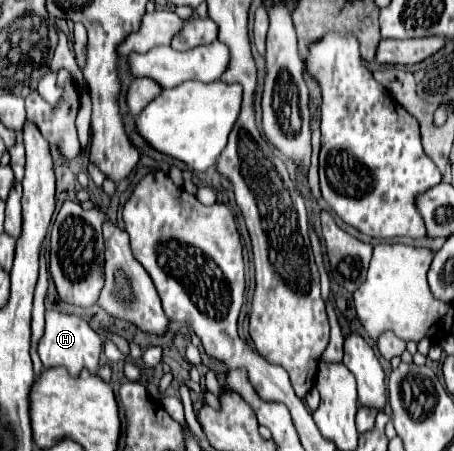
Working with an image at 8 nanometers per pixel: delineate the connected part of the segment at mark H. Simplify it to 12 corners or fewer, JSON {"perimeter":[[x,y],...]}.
{"perimeter":[[45,312],[39,358],[97,372],[103,344],[87,320]]}

